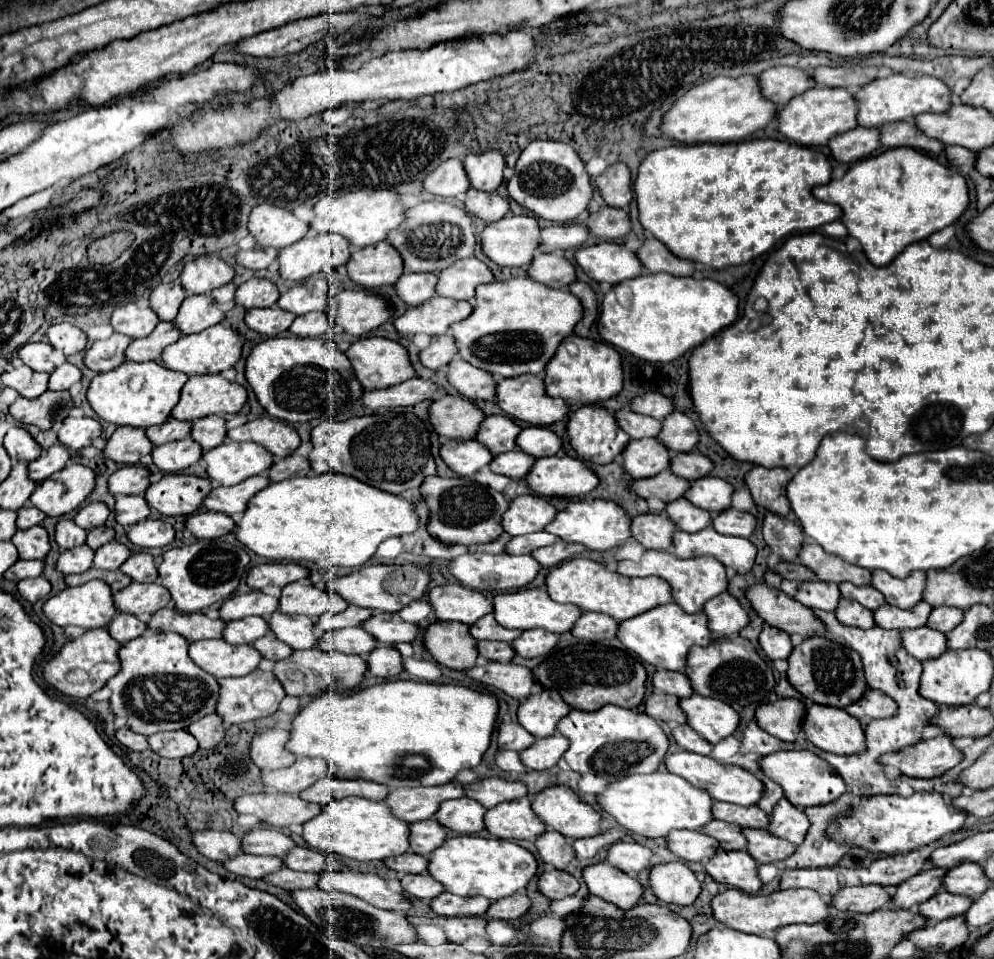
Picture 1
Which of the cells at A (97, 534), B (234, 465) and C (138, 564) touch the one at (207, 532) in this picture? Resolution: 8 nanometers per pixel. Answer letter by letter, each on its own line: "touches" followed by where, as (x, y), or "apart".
A: apart
B: apart
C: apart

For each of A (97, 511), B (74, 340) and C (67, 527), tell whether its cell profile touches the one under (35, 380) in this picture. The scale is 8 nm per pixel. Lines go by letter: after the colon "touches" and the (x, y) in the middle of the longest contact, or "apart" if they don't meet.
A: apart
B: apart
C: apart

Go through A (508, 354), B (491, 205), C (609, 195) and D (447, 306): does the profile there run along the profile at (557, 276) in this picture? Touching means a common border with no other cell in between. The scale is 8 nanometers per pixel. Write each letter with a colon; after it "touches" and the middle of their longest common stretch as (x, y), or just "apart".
A: touches (544, 284)
B: apart
C: apart
D: apart

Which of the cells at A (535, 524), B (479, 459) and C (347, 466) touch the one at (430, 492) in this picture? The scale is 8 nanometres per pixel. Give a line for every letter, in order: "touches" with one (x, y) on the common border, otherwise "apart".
A: touches (502, 515)
B: touches (464, 476)
C: touches (424, 479)

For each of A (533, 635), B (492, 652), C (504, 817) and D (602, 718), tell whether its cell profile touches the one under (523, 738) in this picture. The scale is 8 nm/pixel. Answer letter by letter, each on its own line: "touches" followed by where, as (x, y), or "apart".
A: apart
B: apart
C: apart
D: apart

